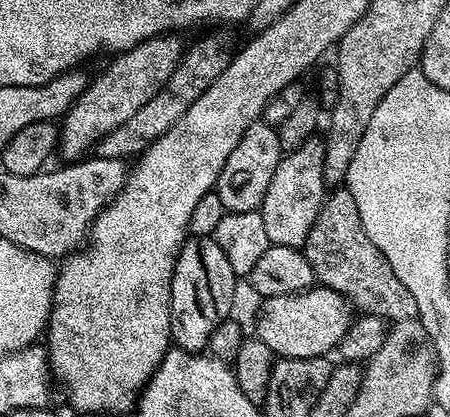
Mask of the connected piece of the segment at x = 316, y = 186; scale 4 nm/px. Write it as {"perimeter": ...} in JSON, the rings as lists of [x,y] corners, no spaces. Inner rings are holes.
{"perimeter":[[[315,135],[310,141],[303,143],[303,147],[284,154],[275,167],[275,175],[271,175],[267,195],[263,195],[259,210],[263,215],[263,228],[267,230],[267,239],[271,245],[301,249],[307,235],[311,235],[311,227],[315,227],[315,219],[327,196],[327,186],[323,179],[324,150],[324,140]]]}

